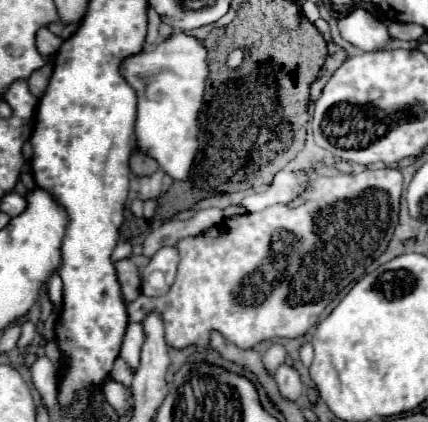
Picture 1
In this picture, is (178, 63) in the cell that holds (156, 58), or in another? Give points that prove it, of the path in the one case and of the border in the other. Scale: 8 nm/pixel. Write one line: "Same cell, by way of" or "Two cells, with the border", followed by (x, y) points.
Same cell, by way of (167, 62)

